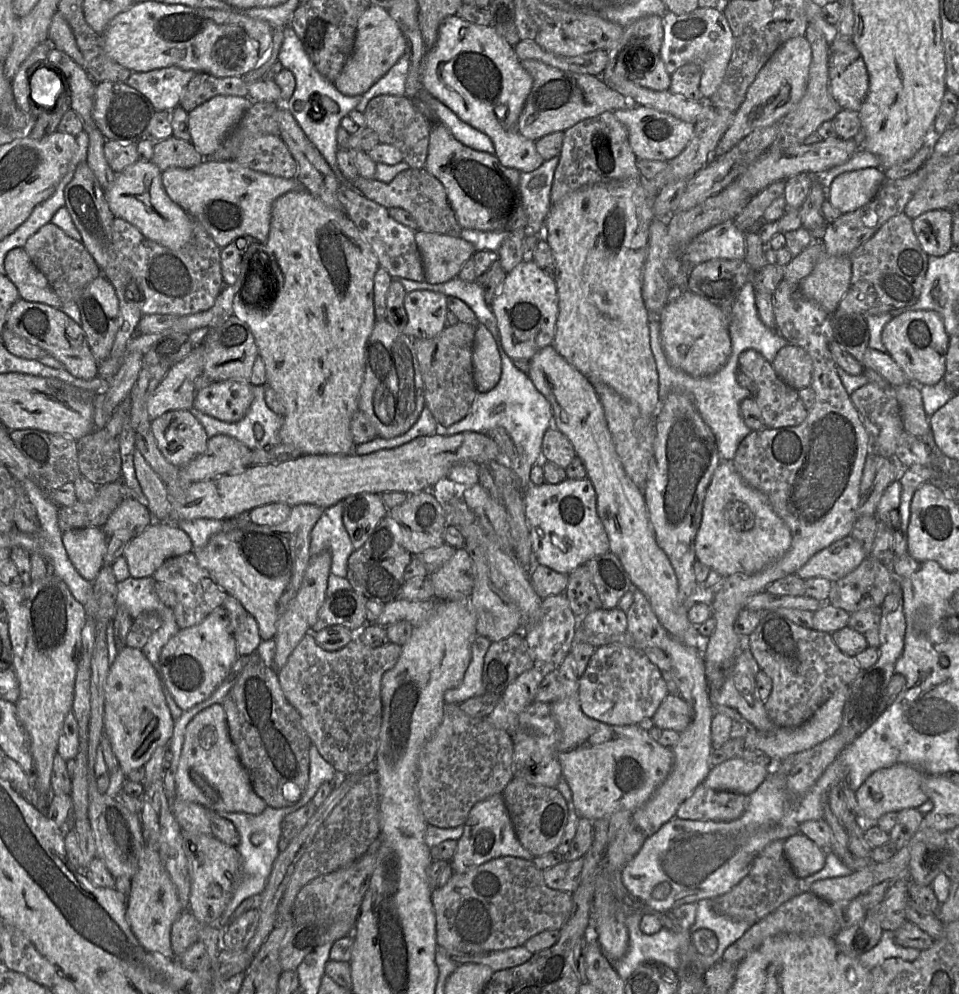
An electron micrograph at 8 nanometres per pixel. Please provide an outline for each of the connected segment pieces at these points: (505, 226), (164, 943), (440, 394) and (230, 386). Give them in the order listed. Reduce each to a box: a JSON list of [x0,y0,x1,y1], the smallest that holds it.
[[410,97,526,231],[126,844,183,959],[414,322,478,427],[194,380,253,422]]

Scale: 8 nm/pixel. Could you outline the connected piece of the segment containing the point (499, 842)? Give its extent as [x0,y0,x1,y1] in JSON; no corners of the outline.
[451,793,533,873]

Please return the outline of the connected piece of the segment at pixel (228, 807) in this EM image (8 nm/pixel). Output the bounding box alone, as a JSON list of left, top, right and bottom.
[175,704,266,815]

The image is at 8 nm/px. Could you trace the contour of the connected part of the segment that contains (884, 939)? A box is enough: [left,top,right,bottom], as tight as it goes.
[859,930,921,971]

